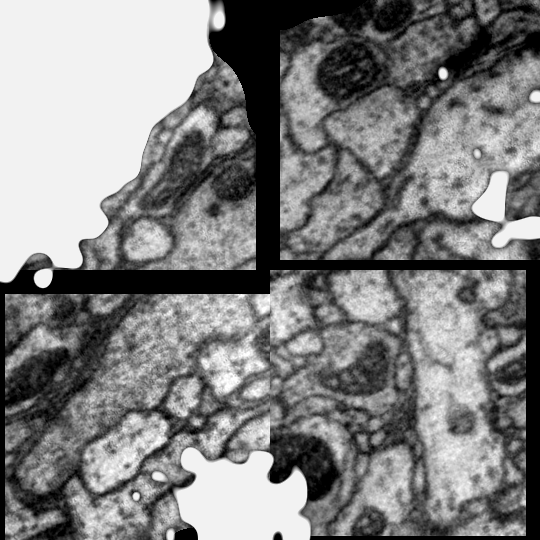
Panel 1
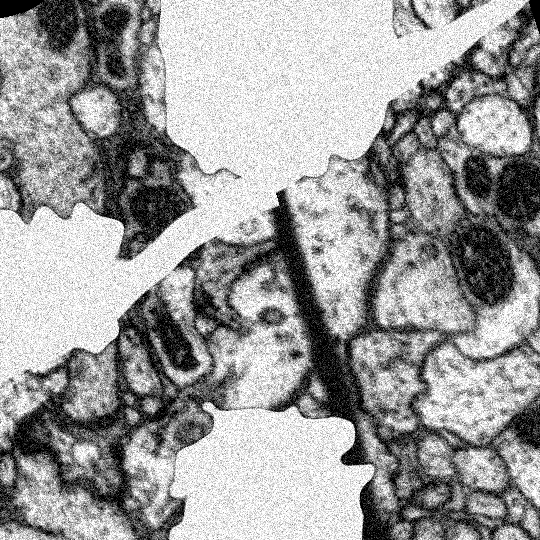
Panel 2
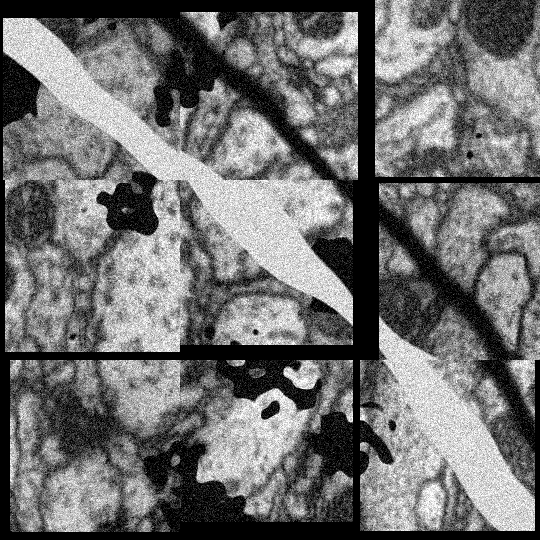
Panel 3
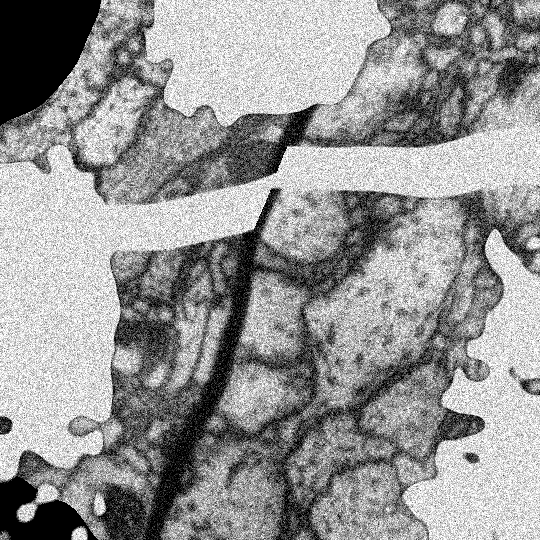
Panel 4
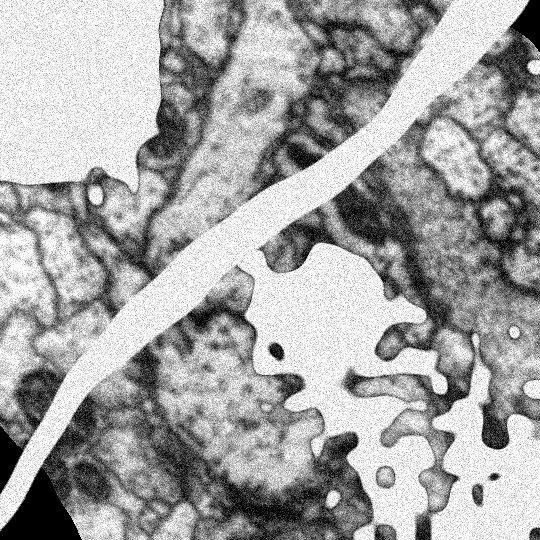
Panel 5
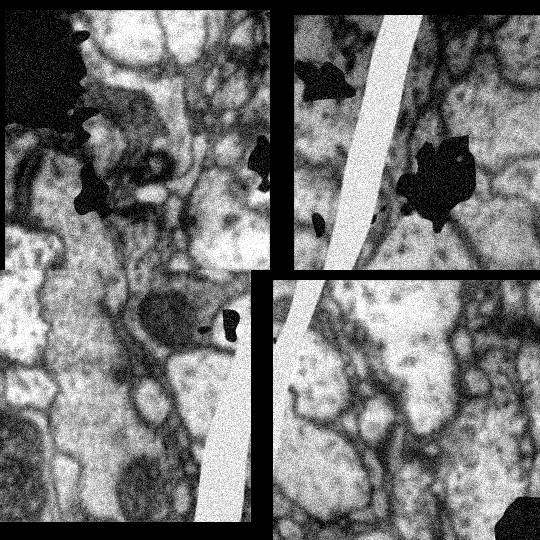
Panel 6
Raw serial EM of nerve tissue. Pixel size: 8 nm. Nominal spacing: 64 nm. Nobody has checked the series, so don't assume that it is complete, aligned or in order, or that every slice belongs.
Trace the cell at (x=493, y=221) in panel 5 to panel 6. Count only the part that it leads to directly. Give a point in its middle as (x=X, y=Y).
(x=29, y=386)

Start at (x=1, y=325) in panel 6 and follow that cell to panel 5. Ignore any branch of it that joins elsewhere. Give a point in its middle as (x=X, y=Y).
(x=446, y=147)

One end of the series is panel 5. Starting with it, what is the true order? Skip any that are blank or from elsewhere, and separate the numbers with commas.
5, 1, 2, 3, 4, 6

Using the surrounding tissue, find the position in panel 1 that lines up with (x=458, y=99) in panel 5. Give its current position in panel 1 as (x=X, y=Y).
(x=100, y=514)

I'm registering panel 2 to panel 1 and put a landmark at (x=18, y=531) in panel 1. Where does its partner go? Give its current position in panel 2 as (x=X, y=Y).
(x=74, y=454)

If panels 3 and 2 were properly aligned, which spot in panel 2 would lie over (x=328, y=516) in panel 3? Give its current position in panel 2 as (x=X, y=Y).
(x=74, y=23)

